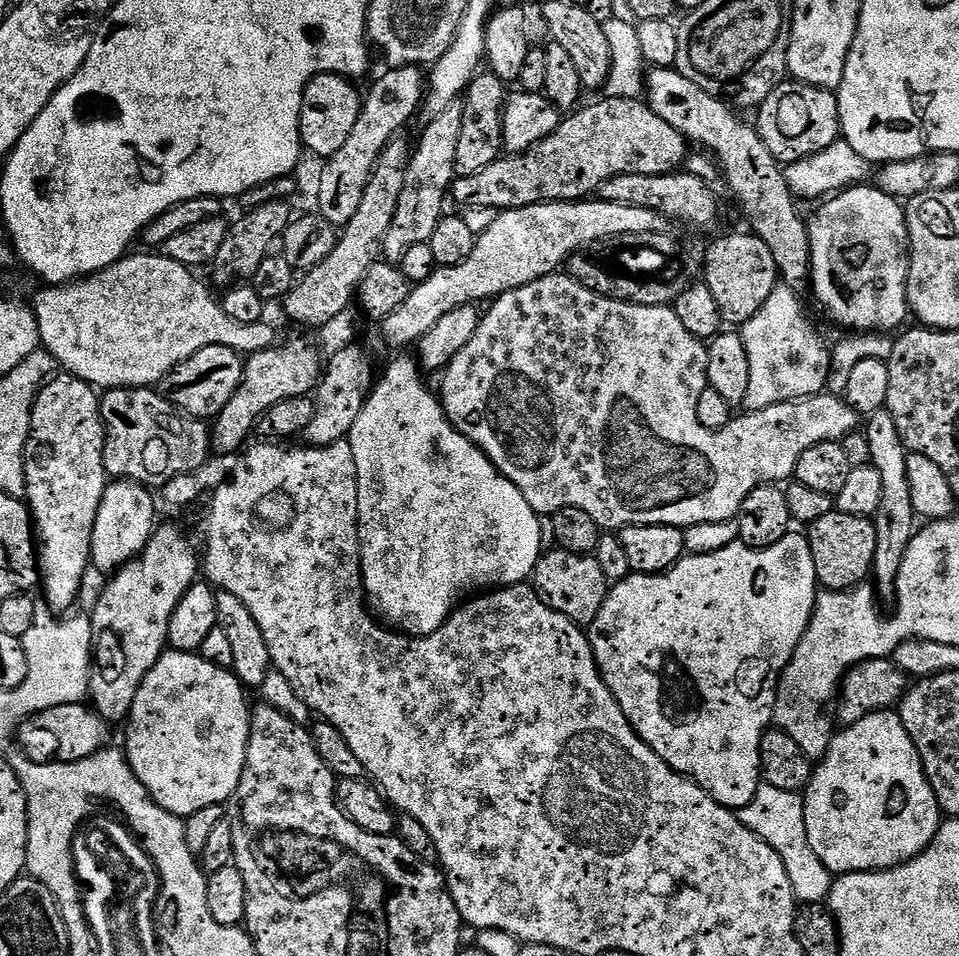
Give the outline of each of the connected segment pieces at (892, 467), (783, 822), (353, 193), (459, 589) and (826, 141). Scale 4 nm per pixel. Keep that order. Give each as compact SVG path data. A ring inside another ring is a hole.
M886 410L869 415L866 422L868 422L866 435L870 442L871 463L882 477L882 506L878 506L874 517L876 553L872 572L874 580L876 576L875 587L879 595L892 598L896 595L896 580L900 577L902 560L906 558L906 550L918 531L918 517L914 510L914 502L910 498L910 477L906 474L906 462L910 453L904 444L902 434L898 434L898 426L894 426L894 418Z
M761 783L754 798L745 808L739 809L738 815L746 827L761 836L784 859L786 874L790 874L790 882L800 904L823 904L827 901L832 892L834 873L825 866L822 858L818 858L818 854L814 854L814 850L810 850L801 793L778 790L778 786Z
M392 66L387 69L366 92L362 107L358 114L358 122L354 122L354 130L346 146L338 150L338 154L327 157L324 169L320 172L320 189L316 192L316 200L320 203L319 215L332 224L343 226L358 214L358 206L362 206L362 194L366 190L366 182L370 182L370 174L388 143L397 139L400 132L420 112L426 95L426 76L416 66Z
M411 355L400 356L388 364L384 373L379 373L373 383L368 401L358 414L358 422L347 434L350 450L354 450L354 462L358 470L358 514L360 515L360 571L364 573L364 590L367 599L374 605L381 621L387 622L393 629L409 636L429 636L444 625L444 621L456 611L461 602L467 601L470 594L480 594L485 590L509 588L511 584L523 584L535 573L536 563L540 560L541 517L526 502L526 498L511 484L490 462L490 458L474 442L470 442L453 424L448 421L444 405L437 393L424 385L425 377Z
M780 84L759 104L759 112L760 117L754 120L754 127L762 142L766 142L770 154L774 154L774 158L784 166L826 150L826 146L830 146L842 136L840 107L836 96L829 89L816 88L813 84Z

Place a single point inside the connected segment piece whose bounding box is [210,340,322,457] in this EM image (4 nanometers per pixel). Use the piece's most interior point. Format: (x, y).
(291, 370)

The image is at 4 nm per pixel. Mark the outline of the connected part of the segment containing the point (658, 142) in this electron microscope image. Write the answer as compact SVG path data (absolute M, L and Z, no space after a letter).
M609 95L603 99L597 104L585 103L579 110L565 115L558 130L530 146L530 150L501 155L499 160L490 162L486 170L478 170L478 174L456 176L451 186L451 199L456 199L461 209L501 210L579 202L591 197L600 185L615 176L657 176L663 172L675 172L687 161L690 148L685 136L674 130L670 122L662 122L662 118L658 118L643 99Z

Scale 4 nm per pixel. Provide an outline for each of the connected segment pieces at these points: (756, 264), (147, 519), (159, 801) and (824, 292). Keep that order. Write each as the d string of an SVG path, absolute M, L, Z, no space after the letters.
M745 230L733 236L720 236L709 246L704 256L702 283L708 287L710 294L714 294L714 302L718 302L725 325L742 326L754 318L762 306L766 306L766 298L770 298L770 294L778 287L778 273L766 242Z
M116 478L109 482L104 488L102 494L102 502L98 506L98 518L94 526L94 538L92 539L92 563L91 567L96 568L100 572L108 572L114 574L124 564L136 559L141 550L150 542L153 532L158 527L158 519L156 520L156 504L157 497L151 496L149 489L145 485L140 484L137 480L131 478Z
M165 651L164 655L160 657L160 661L146 674L146 678L134 698L134 706L126 721L126 727L128 727L126 755L134 774L142 782L142 786L146 786L146 790L152 796L152 801L158 806L162 806L162 810L181 818L187 818L198 814L198 810L206 810L206 806L224 804L235 797L236 787L239 786L242 778L242 770L246 762L246 746L248 745L250 703L248 704L248 700L244 695L246 695L246 689L236 677L235 672L227 668L214 666L214 662L210 662L205 656L201 656L196 652Z
M853 186L839 194L833 195L831 198L825 199L823 203L819 205L820 209L816 212L816 217L811 217L810 227L808 229L808 237L810 238L810 250L812 251L812 278L810 281L811 291L817 292L818 295L824 296L824 300L828 303L828 312L837 320L840 324L874 324L870 326L880 326L876 324L900 324L904 319L909 319L910 309L908 306L908 217L906 215L905 209L902 207L901 201L897 200L894 196L887 196L885 192L880 191L879 187L871 186Z

